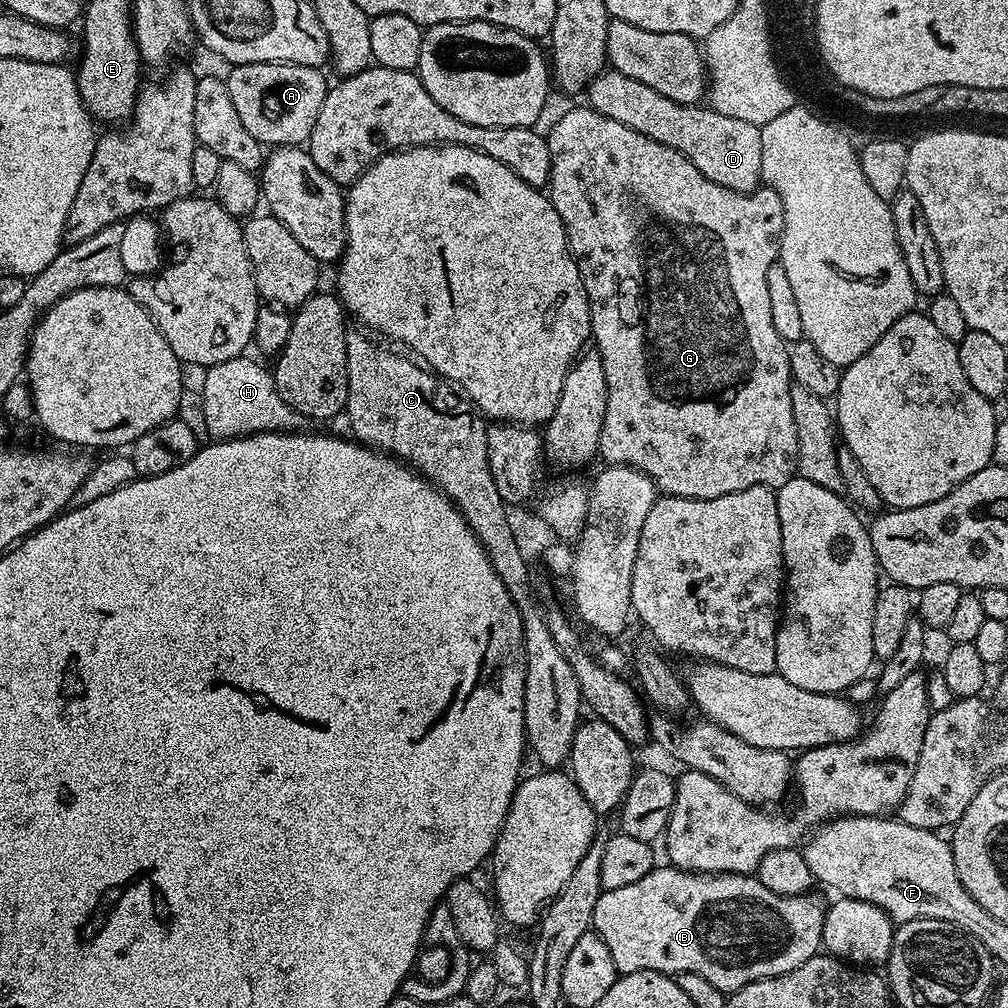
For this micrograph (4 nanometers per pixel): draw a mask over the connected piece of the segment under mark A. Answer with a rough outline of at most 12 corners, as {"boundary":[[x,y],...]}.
{"boundary":[[237,64],[234,110],[261,145],[307,141],[321,69]]}

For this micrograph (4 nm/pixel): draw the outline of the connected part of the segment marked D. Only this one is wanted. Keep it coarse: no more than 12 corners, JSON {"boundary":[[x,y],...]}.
{"boundary":[[605,70],[598,114],[678,150],[710,182],[754,192],[761,125],[679,104]]}

